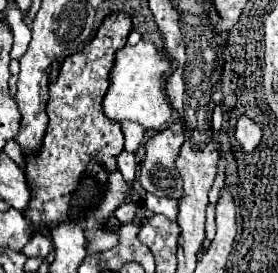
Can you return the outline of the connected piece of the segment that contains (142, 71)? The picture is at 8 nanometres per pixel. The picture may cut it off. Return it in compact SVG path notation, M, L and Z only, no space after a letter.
M140 40L136 46L124 46L116 52L116 62L110 72L110 86L108 92L104 94L102 108L108 120L114 122L138 122L144 128L160 130L170 114L172 106L168 104L164 86L162 86L162 76L168 72L170 60L152 44Z

